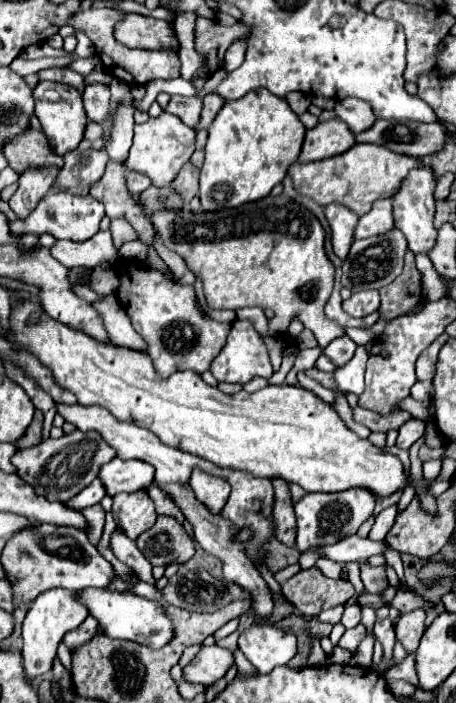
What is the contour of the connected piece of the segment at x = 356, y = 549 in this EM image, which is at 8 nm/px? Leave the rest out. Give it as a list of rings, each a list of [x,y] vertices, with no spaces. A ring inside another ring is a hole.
[[[351,536],[339,544],[333,544],[333,546],[323,546],[321,548],[321,554],[339,562],[339,564],[345,564],[345,562],[351,562],[351,560],[365,560],[369,556],[375,556],[375,554],[385,554],[389,550],[389,544],[385,540],[381,542],[375,542],[375,540],[369,540],[369,538],[361,538],[361,536]]]

